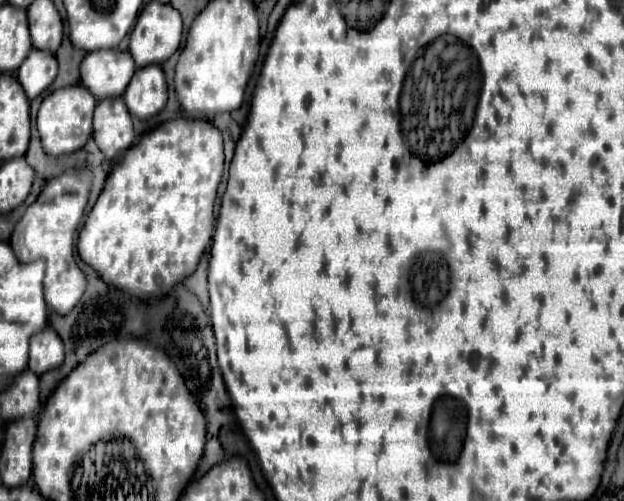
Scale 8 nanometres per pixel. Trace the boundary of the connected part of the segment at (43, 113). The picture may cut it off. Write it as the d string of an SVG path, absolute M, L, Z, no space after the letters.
M74 85L74 87L66 87L66 89L58 89L50 93L42 101L38 117L36 117L36 127L42 139L42 149L52 157L70 155L82 149L88 137L92 135L92 115L94 115L96 103L98 101L94 101L94 97L90 97L90 93L82 89L82 85Z

